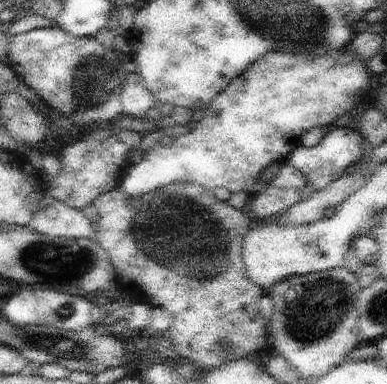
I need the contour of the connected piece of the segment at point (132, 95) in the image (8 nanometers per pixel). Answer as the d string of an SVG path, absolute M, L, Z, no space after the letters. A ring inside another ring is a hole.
M138 71L129 72L121 92L122 112L131 117L145 118L145 113L151 107L158 106L156 102L156 97L145 85L142 75Z

